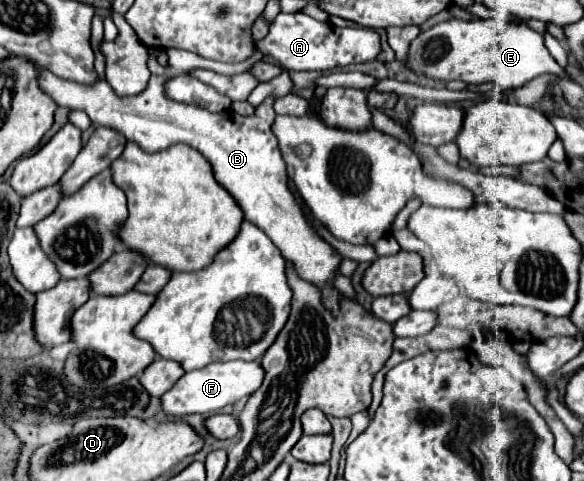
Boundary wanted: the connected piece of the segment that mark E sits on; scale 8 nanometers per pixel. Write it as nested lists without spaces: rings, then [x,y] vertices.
[[[449,19],[433,25],[415,37],[409,45],[407,67],[437,81],[465,81],[467,85],[492,82],[497,91],[517,89],[539,75],[563,75],[563,67],[551,57],[543,43],[543,35],[527,25],[505,23],[497,19]]]

